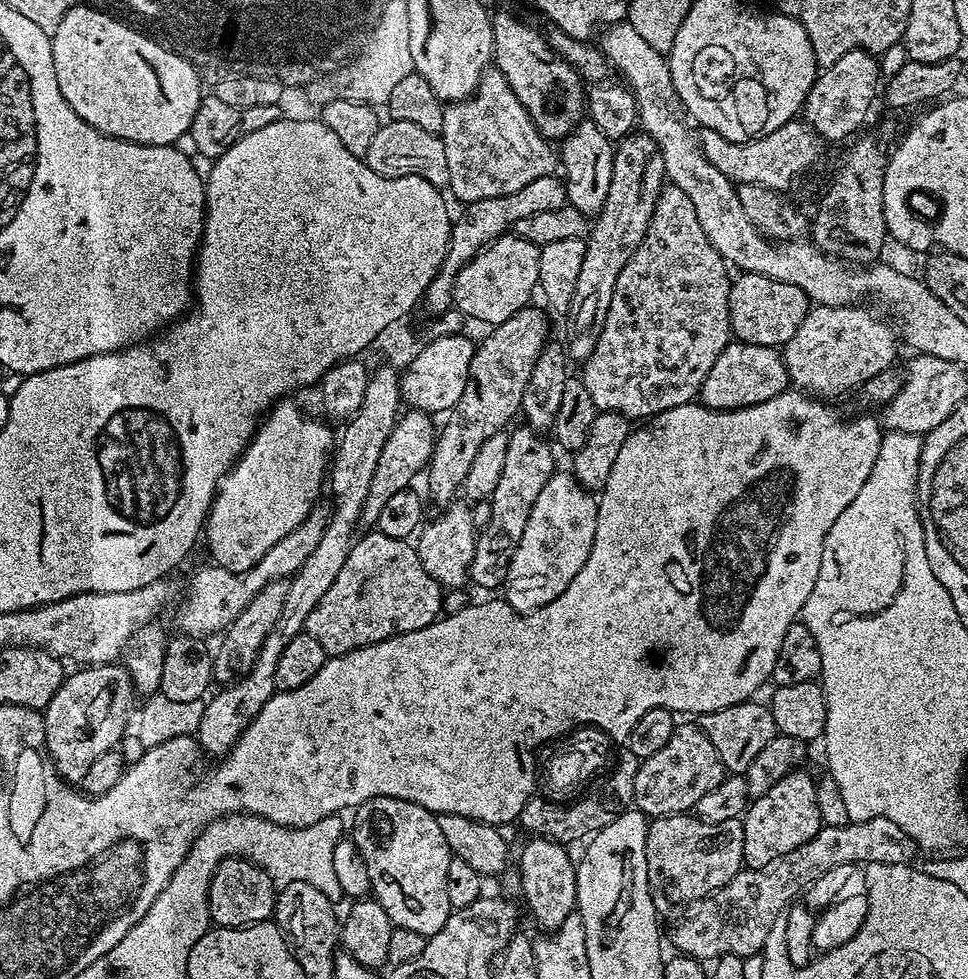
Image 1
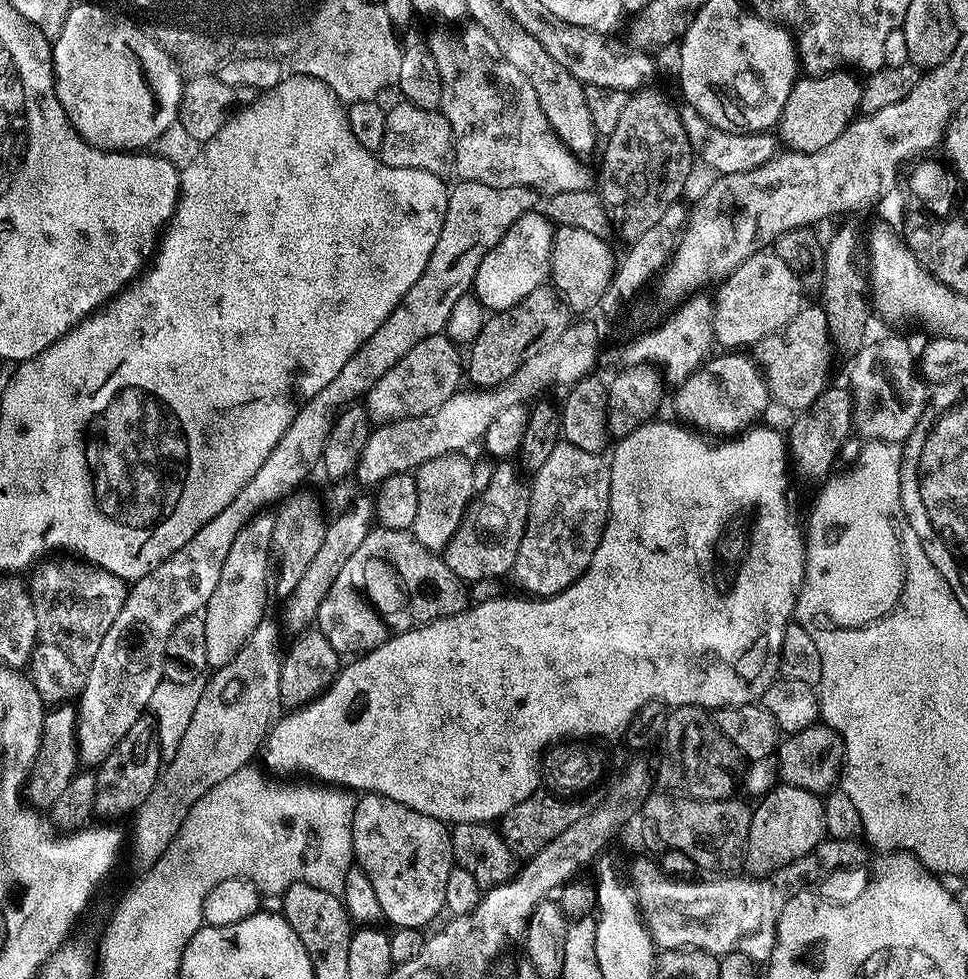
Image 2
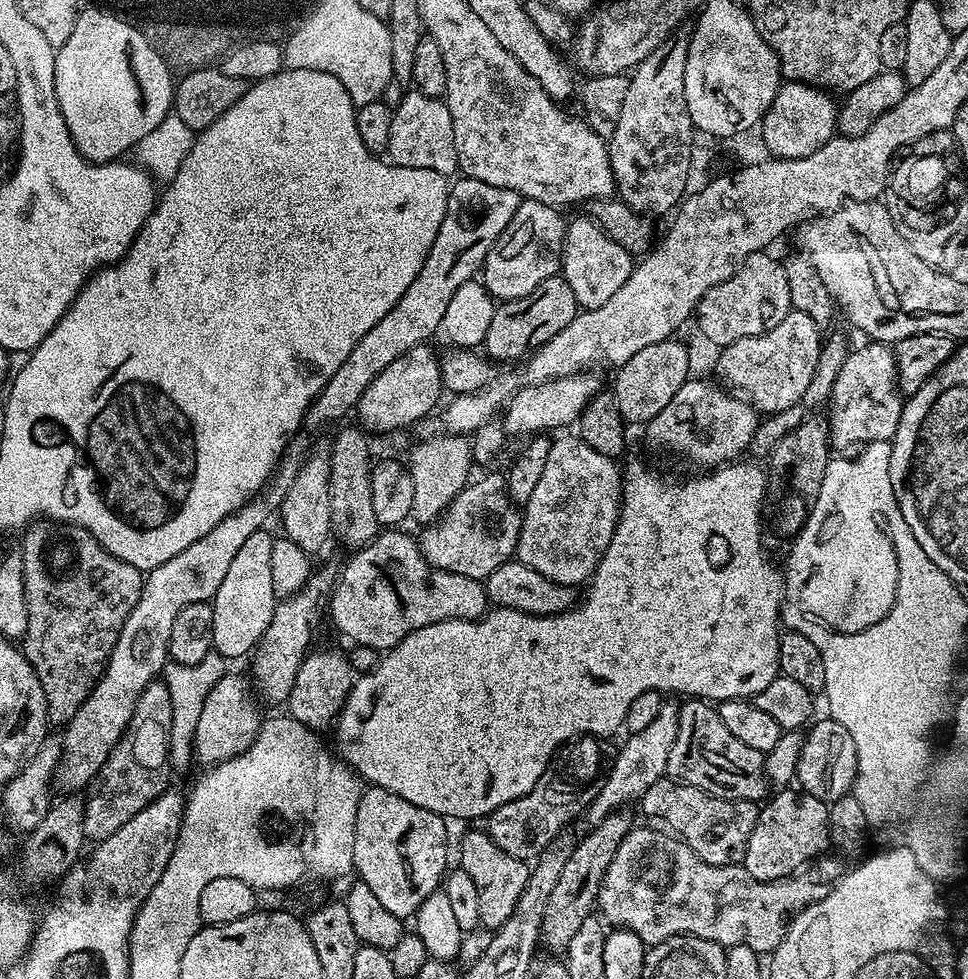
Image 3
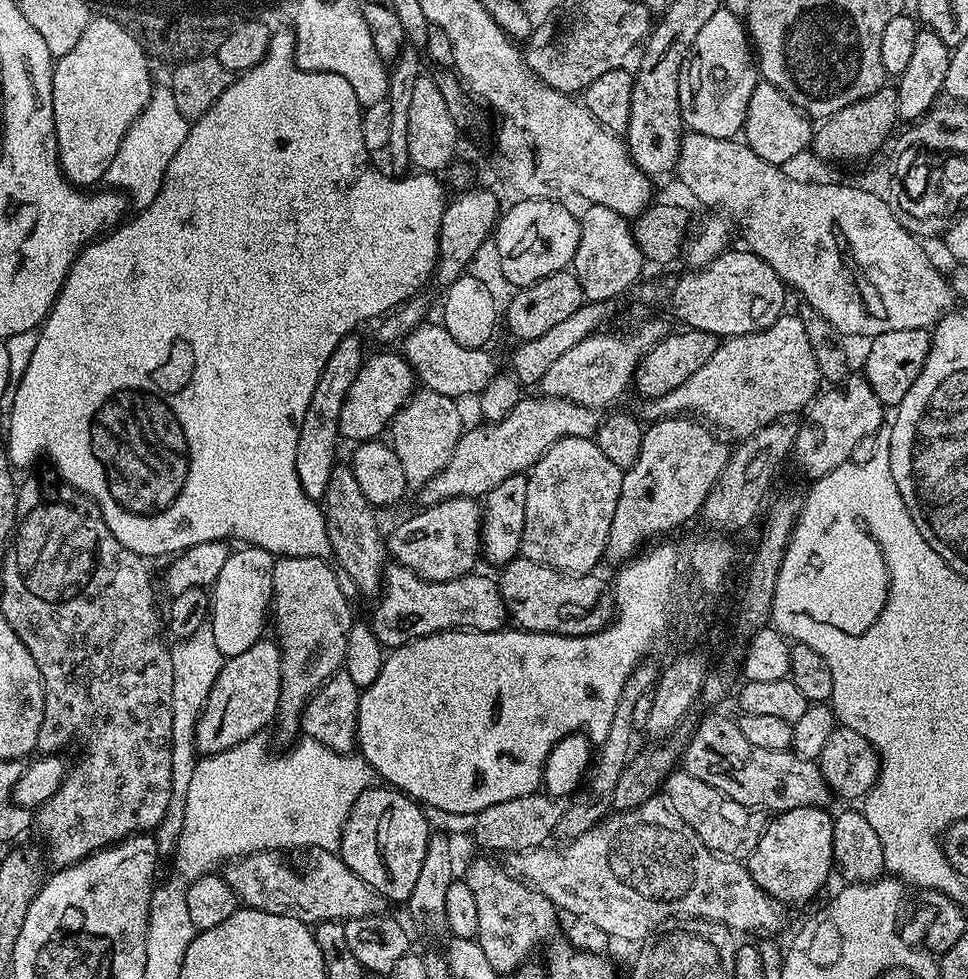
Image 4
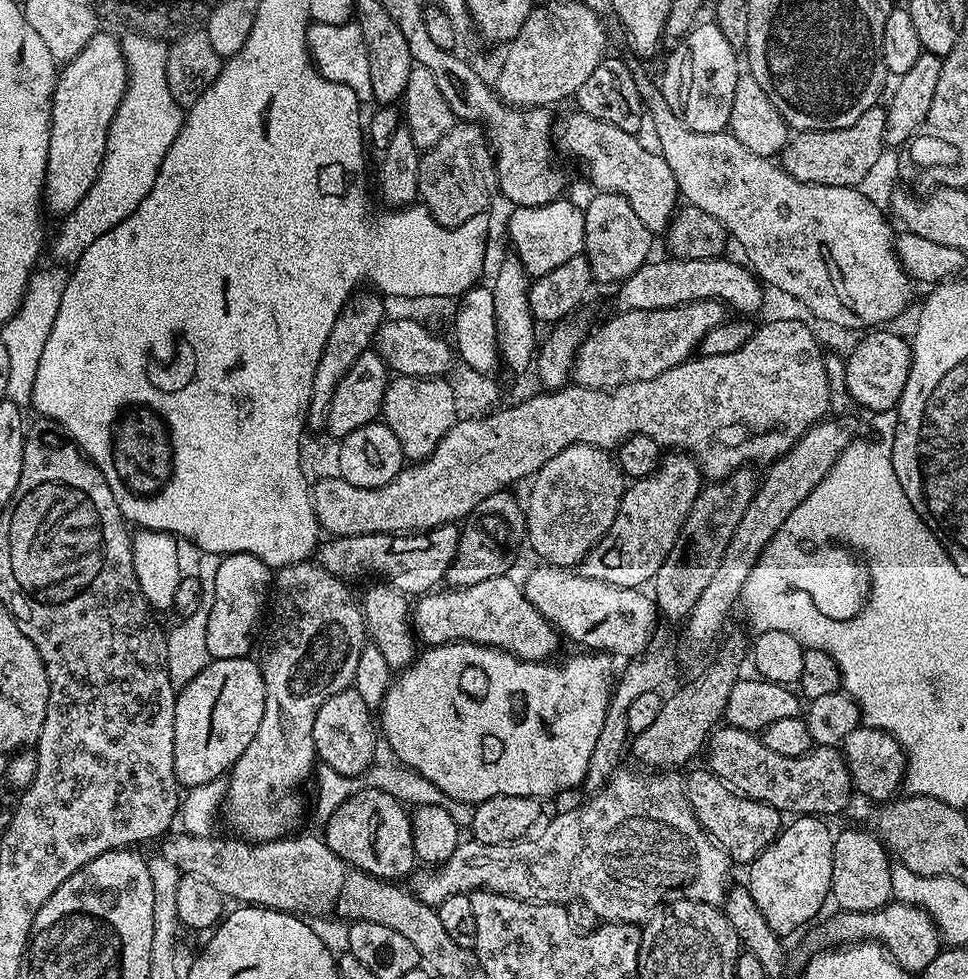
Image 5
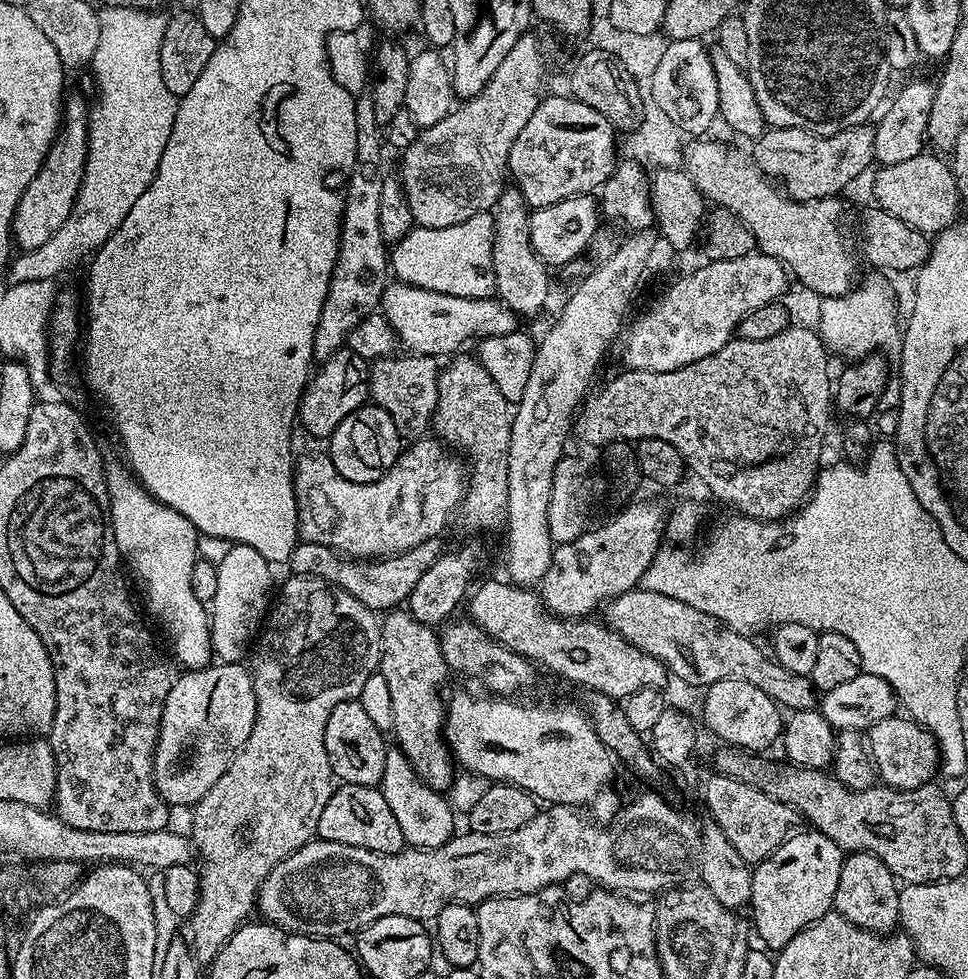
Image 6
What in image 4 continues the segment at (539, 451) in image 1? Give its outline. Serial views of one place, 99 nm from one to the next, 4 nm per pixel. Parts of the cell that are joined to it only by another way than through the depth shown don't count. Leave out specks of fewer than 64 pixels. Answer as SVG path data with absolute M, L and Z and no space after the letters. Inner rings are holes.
M451 496L437 504L421 507L421 512L404 520L386 536L386 552L395 563L401 564L421 580L446 582L467 576L482 556L480 518L482 508L471 496Z

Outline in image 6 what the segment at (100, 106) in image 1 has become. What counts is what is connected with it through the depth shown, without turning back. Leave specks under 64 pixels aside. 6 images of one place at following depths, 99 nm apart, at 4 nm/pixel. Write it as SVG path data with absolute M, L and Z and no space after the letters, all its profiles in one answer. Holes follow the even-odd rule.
M69 95L62 105L60 128L56 131L54 142L30 186L22 194L12 219L12 239L17 249L29 252L38 250L70 218L70 210L82 182L88 153L88 113L89 101L80 96Z

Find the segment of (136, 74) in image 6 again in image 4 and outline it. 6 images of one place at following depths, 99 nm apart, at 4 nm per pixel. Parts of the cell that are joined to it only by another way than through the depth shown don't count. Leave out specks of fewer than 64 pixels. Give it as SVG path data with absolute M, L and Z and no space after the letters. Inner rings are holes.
M153 87L152 101L144 107L142 114L138 114L130 130L126 130L126 138L122 138L122 146L118 146L118 154L114 154L114 162L110 162L103 183L127 197L133 209L150 206L150 202L158 198L158 190L162 190L162 178L166 178L170 158L174 158L178 146L186 142L189 127L190 121L178 111L171 87Z

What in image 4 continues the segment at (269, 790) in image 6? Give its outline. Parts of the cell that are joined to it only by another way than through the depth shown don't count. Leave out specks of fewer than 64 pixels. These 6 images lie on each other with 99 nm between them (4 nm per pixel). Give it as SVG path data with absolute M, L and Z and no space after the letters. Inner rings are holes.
M281 556L272 562L272 603L274 620L276 616L275 639L280 646L280 665L282 666L282 686L280 705L276 711L274 729L282 739L292 742L301 731L300 715L304 713L306 702L328 679L344 668L347 636L354 623L350 600L342 596L337 585L332 564L324 558L294 558Z

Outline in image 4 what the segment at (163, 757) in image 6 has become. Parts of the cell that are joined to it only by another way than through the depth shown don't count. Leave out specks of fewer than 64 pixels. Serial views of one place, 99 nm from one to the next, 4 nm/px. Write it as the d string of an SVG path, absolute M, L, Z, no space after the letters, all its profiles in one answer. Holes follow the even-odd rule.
M261 638L250 650L237 656L229 656L221 666L221 672L209 692L207 704L203 708L196 726L196 751L201 757L214 756L230 750L252 736L261 735L264 727L271 725L276 718L280 705L280 687L282 686L282 666L280 665L280 646L275 639Z

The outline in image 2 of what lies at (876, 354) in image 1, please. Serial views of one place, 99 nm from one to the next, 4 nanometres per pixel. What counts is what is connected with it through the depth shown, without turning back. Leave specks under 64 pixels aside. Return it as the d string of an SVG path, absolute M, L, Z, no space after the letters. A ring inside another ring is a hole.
M820 306L801 307L799 314L781 332L759 340L754 346L754 359L764 373L764 381L768 384L771 399L775 403L777 400L784 408L803 410L810 407L823 394L825 388L829 387L828 371L832 368L832 344L834 345L834 336L828 327L826 314Z

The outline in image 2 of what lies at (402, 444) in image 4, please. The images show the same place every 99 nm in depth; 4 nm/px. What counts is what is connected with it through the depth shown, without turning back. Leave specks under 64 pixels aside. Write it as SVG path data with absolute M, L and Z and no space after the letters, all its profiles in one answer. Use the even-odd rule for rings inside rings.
M449 454L439 456L421 464L415 469L414 477L417 484L417 494L414 497L414 509L410 516L410 531L413 536L426 546L428 552L443 553L451 544L460 523L464 521L464 513L474 499L474 464L468 461L464 454Z

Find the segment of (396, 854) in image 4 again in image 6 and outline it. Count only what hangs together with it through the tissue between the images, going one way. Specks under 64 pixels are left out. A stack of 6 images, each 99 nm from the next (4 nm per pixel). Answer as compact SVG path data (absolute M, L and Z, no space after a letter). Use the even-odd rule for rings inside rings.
M341 783L326 802L322 818L318 818L316 836L330 842L342 842L346 846L358 846L371 852L399 852L405 847L401 827L387 806L379 787Z

